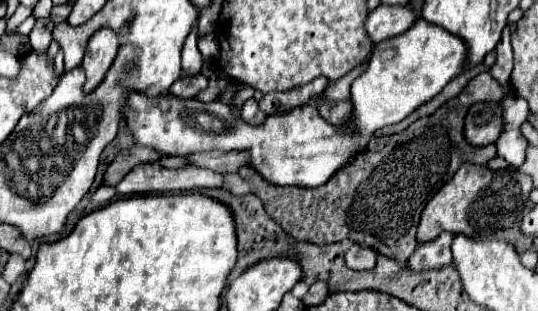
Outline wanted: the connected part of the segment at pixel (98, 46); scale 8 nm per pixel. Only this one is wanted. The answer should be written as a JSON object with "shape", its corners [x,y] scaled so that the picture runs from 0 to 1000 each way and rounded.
{"shape":[[[186,87],[164,132],[152,215],[160,228],[160,293],[171,293],[204,222],[219,164],[219,119],[208,93]]]}

